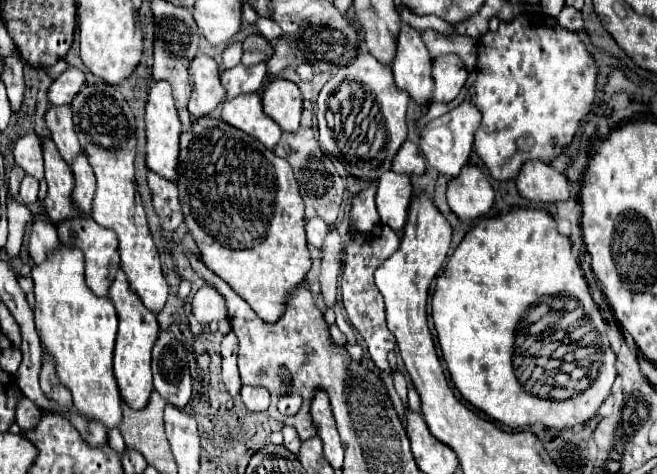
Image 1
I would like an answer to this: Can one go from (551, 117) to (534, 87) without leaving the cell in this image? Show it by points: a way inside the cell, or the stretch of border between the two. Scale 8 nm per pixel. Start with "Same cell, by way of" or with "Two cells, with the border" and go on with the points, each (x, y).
Same cell, by way of (539, 121)

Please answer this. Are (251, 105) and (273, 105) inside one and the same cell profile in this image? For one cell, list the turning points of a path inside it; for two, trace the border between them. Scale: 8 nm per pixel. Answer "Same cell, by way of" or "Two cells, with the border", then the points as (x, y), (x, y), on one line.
Two cells, with the border (262, 95), (262, 105), (265, 114), (267, 114), (269, 118), (272, 118), (281, 127), (282, 131)

